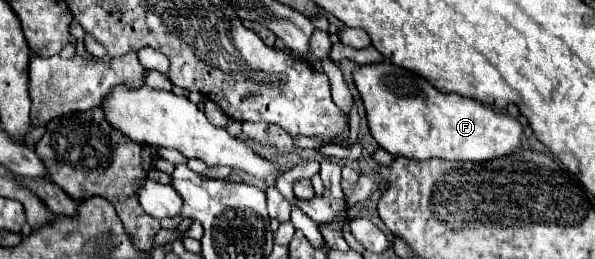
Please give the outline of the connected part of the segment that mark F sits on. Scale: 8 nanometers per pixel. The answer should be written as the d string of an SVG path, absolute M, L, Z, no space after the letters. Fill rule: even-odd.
M389 61L361 65L353 71L351 77L363 99L373 139L391 155L403 155L407 159L439 157L447 161L489 161L491 157L503 157L515 149L521 149L523 129L517 119L495 113L475 99L467 99L455 93L441 93L423 77Z

